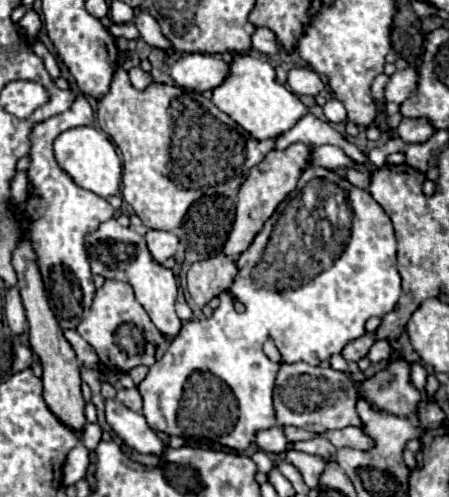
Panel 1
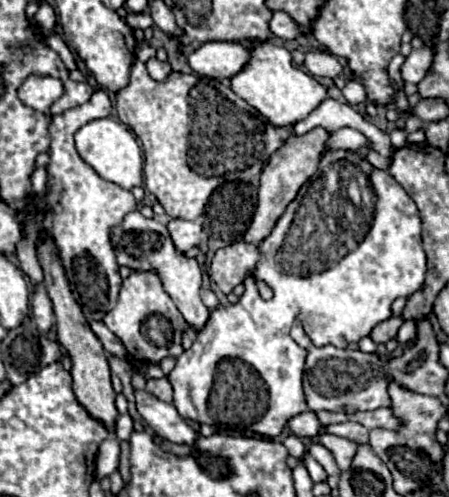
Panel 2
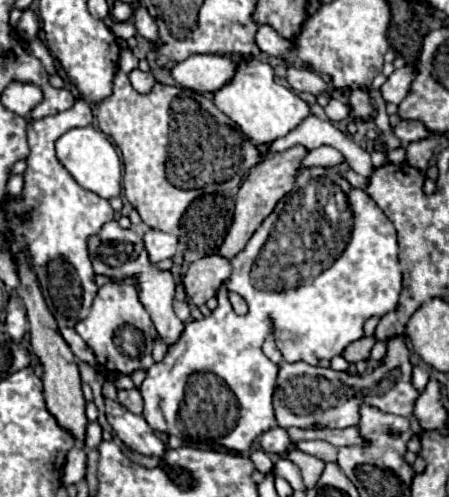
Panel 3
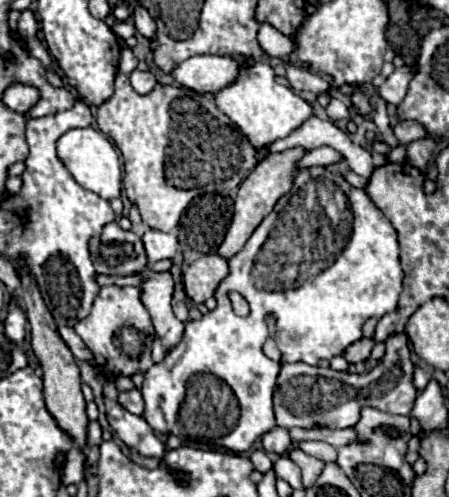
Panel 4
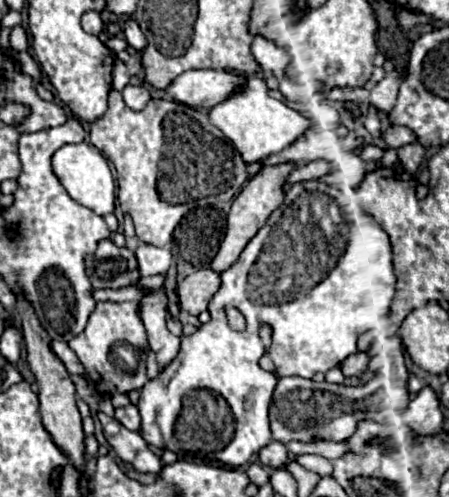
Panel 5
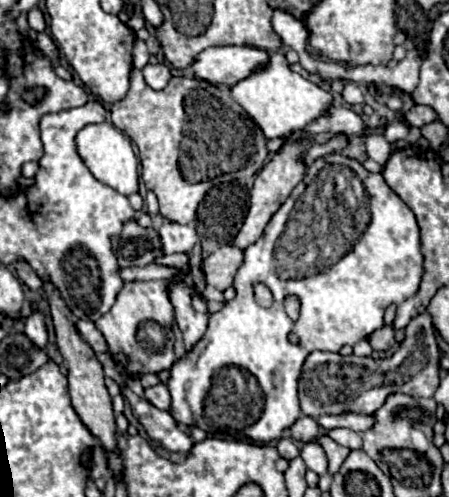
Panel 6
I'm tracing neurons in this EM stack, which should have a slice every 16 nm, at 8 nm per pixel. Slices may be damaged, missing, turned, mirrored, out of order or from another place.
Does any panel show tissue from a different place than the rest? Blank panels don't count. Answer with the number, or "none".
none

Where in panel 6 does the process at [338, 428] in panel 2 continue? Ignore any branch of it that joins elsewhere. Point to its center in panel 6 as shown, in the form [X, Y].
[351, 438]

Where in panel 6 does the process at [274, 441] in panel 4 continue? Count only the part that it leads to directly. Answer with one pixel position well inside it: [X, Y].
[305, 429]

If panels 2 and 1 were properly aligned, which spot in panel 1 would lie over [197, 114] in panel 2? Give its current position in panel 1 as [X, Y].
[178, 126]

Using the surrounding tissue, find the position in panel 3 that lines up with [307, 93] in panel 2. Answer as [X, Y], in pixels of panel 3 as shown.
[288, 109]

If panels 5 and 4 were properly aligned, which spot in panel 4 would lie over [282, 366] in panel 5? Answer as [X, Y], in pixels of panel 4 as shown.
[287, 352]

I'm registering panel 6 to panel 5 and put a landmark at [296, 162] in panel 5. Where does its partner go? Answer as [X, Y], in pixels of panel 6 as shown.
[319, 136]

